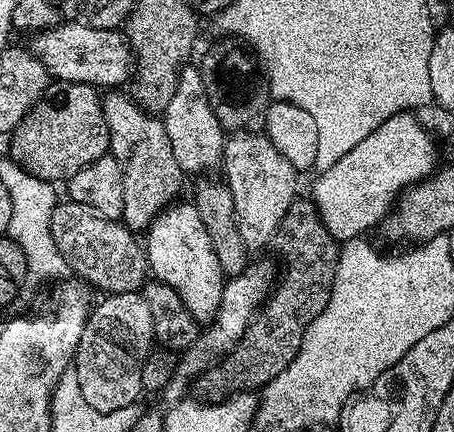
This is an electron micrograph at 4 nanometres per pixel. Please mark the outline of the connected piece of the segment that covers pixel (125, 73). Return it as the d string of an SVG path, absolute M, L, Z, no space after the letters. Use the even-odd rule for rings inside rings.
M76 19L34 34L29 48L59 83L81 83L96 87L119 87L133 73L131 44L119 29L95 29ZM107 85L107 86L103 86Z

